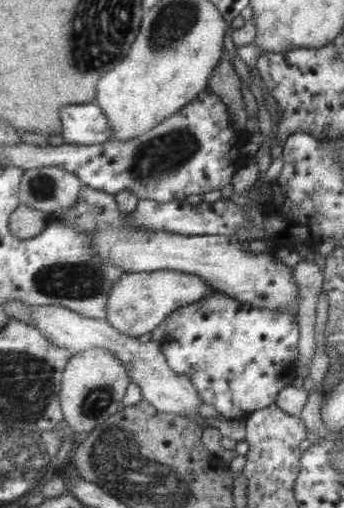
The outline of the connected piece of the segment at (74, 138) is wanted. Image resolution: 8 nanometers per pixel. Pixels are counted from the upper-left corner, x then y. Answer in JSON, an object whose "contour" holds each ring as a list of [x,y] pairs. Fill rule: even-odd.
{"contour":[[[95,103],[65,105],[59,111],[60,134],[64,143],[93,145],[110,139],[105,114]]]}

